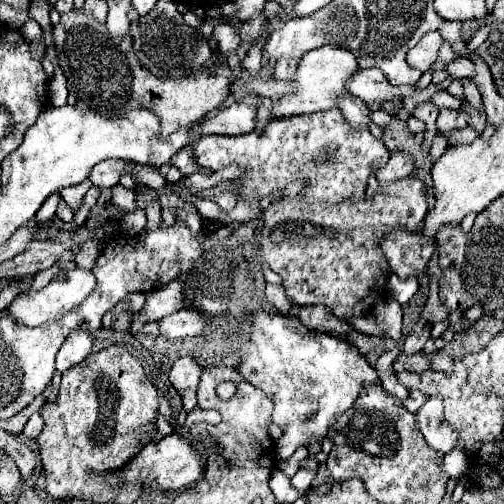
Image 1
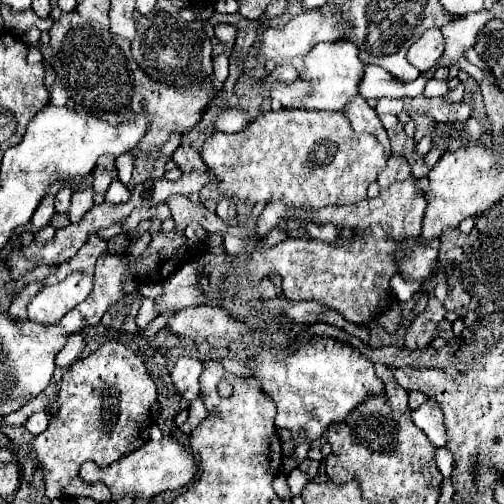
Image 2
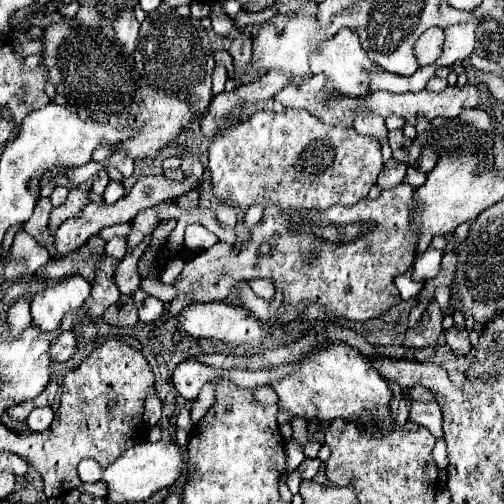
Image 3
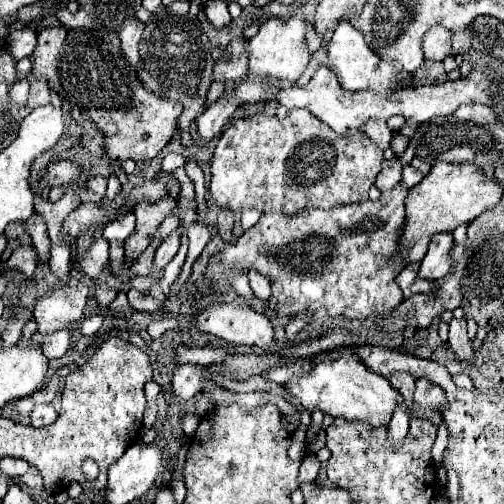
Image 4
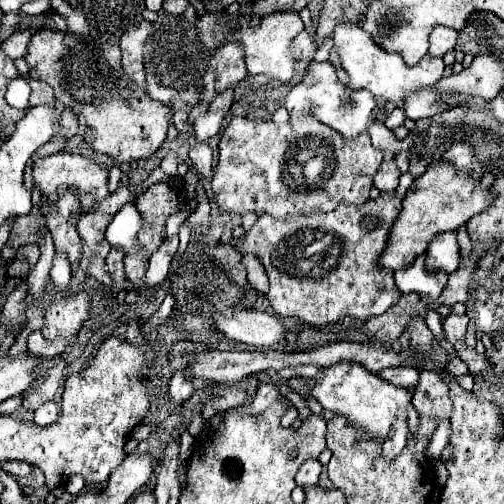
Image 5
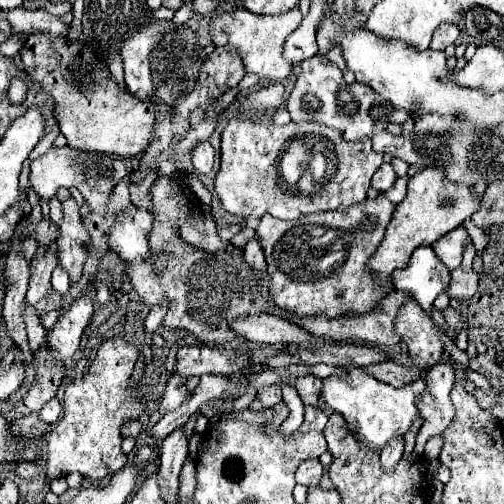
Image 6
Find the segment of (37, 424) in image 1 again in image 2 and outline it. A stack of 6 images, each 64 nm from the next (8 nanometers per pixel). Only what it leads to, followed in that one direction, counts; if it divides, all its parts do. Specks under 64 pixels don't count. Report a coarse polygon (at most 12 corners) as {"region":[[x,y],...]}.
{"region":[[46,410],[34,412],[24,426],[38,436],[48,426]]}

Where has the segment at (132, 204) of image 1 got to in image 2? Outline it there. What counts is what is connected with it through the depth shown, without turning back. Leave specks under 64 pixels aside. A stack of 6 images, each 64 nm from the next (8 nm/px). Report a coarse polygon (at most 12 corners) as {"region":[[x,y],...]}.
{"region":[[114,180],[106,192],[108,202],[128,202],[132,194],[120,182]]}

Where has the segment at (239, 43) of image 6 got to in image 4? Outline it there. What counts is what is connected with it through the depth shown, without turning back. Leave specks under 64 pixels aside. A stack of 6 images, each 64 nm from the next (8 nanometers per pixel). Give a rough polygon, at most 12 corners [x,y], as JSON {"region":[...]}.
{"region":[[266,20],[250,74],[296,82],[310,58],[306,20]]}

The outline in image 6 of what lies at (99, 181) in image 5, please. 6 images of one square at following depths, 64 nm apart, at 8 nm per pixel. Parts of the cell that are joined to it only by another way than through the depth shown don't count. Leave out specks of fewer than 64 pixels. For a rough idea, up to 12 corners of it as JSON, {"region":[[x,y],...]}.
{"region":[[50,148],[30,164],[40,198],[76,188],[106,212],[112,158]]}

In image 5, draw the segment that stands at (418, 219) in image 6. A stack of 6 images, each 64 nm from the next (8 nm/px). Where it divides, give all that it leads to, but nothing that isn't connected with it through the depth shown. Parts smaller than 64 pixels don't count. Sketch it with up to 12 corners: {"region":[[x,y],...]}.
{"region":[[430,164],[414,180],[380,264],[402,270],[430,238],[494,202],[468,170]]}

